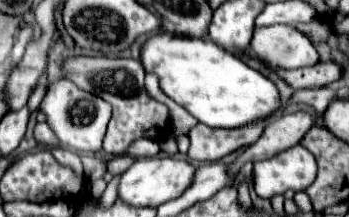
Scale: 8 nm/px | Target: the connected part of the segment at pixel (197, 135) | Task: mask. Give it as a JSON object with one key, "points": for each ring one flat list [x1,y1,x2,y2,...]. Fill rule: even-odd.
{"points":[[198,123,194,129,190,129,190,149,188,149,188,159,194,163,212,163,220,161,222,157,244,149,252,145,266,123,252,123,248,127,240,129,212,129,202,123]]}

